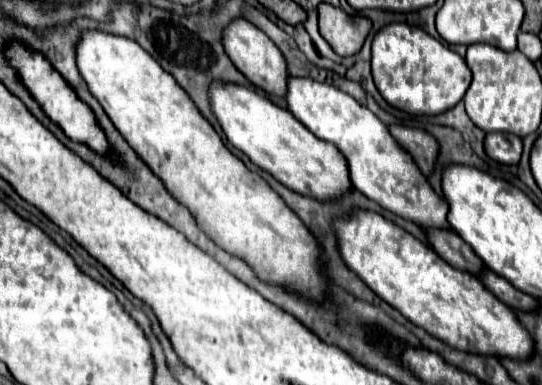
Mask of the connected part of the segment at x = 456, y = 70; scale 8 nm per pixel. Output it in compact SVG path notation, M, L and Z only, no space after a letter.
M408 24L384 26L372 42L372 76L382 98L408 114L436 116L454 108L466 94L472 72L462 56L430 34Z

